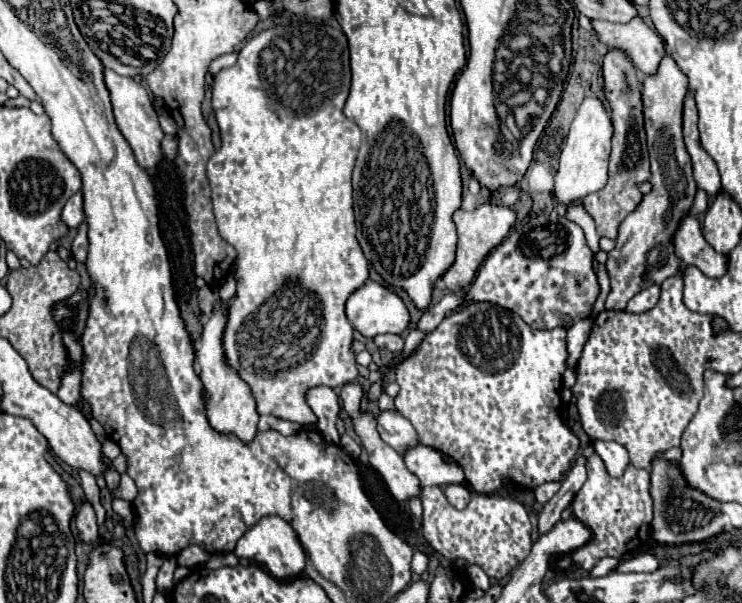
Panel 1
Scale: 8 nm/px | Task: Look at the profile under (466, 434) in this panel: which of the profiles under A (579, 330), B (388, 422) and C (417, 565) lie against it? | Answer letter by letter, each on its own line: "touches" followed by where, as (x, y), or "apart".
A: touches (566, 347)
B: touches (410, 423)
C: apart

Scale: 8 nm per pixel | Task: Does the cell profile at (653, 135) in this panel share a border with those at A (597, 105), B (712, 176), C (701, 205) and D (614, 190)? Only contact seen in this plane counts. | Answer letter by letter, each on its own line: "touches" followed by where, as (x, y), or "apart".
A: apart
B: touches (685, 143)
C: touches (692, 201)
D: touches (644, 128)

